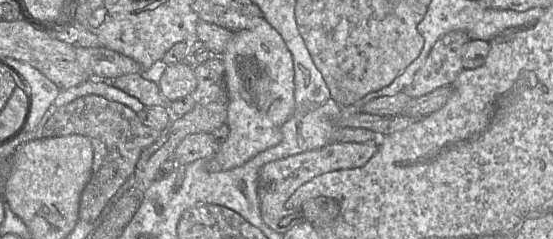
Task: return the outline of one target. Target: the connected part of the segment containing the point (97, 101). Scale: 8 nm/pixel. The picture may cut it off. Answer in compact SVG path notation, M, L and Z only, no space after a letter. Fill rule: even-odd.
M97 95L80 97L57 109L44 125L42 138L82 135L90 139L93 147L92 173L81 194L79 220L99 222L105 207L133 174L141 153L160 134L161 131L142 124L129 107Z

